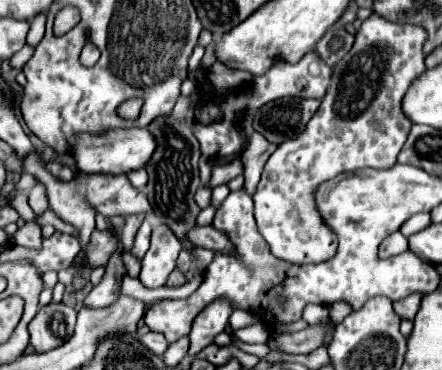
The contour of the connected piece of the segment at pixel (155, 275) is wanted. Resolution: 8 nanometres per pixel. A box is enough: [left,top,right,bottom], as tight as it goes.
[140,226,182,288]

